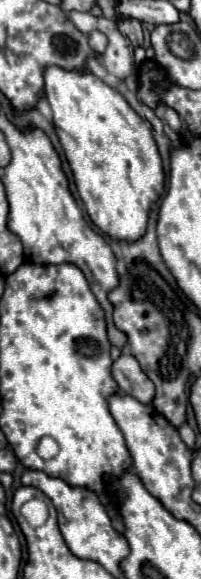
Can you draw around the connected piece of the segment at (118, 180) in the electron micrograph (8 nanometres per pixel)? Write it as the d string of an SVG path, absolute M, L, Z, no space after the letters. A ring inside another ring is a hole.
M50 66L44 72L46 80L46 98L54 112L54 126L60 138L60 144L66 152L68 164L72 168L78 194L88 210L90 220L108 236L116 240L134 242L140 240L148 226L150 206L164 192L164 168L158 154L158 146L152 138L150 122L142 120L120 92L104 84L90 70L84 72L66 72L58 66Z

